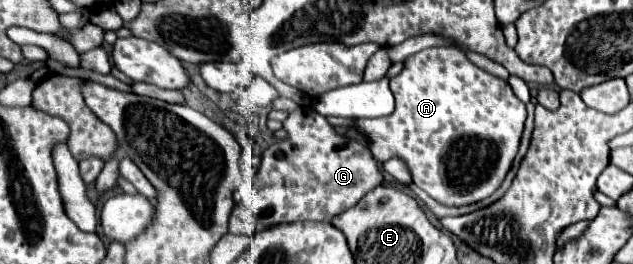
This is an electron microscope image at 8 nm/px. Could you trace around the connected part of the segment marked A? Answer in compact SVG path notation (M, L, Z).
M431 47L411 55L403 71L391 79L395 111L387 117L357 119L355 125L369 139L373 157L383 163L391 157L401 159L417 187L427 191L435 201L461 207L489 197L505 179L519 147L525 123L525 103L517 99L507 81L483 73L457 47Z

